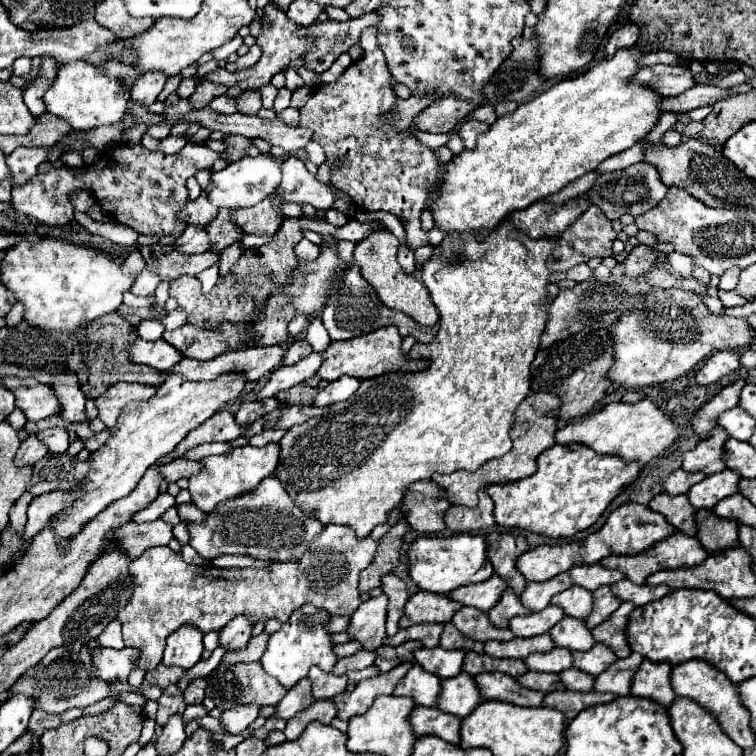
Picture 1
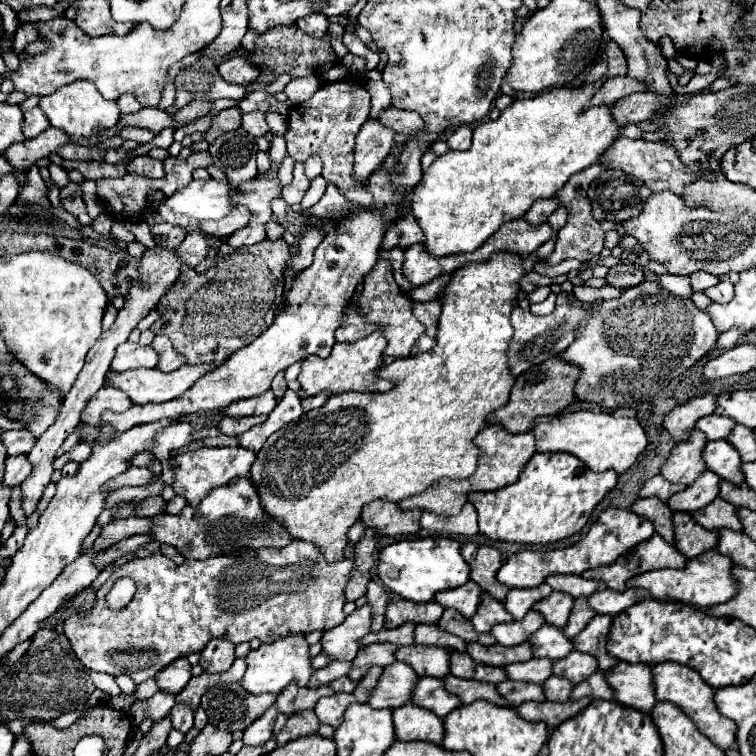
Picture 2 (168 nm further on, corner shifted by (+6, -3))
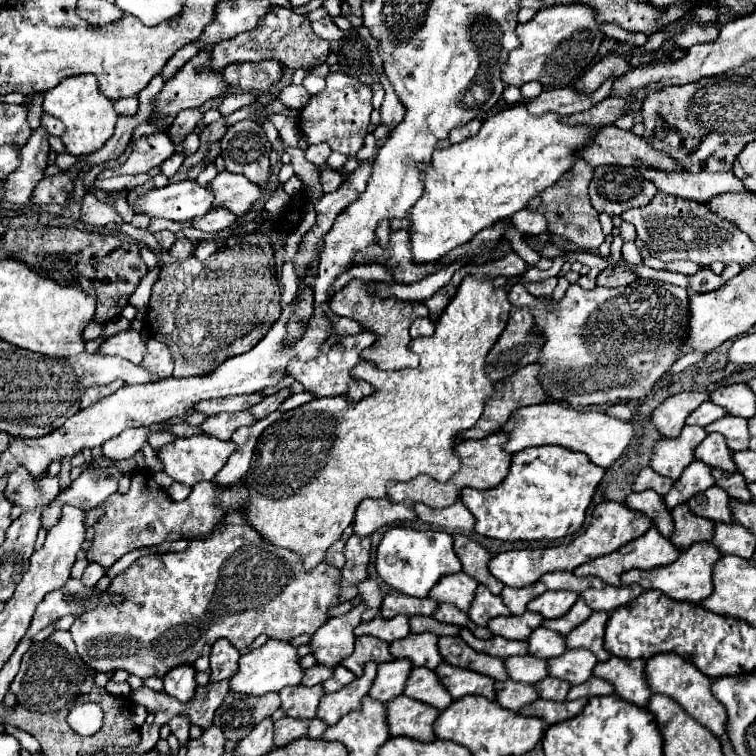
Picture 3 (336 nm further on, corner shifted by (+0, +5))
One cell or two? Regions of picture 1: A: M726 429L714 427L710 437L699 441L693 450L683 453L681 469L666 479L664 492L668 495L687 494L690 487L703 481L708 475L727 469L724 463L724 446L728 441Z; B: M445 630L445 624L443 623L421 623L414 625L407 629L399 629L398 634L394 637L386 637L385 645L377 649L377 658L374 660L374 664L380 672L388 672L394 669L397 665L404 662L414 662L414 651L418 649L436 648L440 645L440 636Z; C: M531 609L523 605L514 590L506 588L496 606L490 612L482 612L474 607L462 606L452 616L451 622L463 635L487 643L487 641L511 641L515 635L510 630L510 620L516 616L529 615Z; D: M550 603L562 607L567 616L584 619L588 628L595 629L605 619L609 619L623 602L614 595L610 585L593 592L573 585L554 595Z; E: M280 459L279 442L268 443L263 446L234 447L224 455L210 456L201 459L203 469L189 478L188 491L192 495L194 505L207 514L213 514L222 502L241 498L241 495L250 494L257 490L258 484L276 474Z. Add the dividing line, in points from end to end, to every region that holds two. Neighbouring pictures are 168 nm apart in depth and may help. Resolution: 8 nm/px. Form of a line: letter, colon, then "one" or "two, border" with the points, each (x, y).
A: two, border (681, 468), (688, 471), (701, 470), (707, 475)
B: two, border (385, 644), (396, 646), (406, 640), (417, 639), (424, 646)
C: two, border (487, 612), (487, 617), (495, 626), (508, 628)
D: two, border (593, 592), (592, 608), (584, 619)
E: one

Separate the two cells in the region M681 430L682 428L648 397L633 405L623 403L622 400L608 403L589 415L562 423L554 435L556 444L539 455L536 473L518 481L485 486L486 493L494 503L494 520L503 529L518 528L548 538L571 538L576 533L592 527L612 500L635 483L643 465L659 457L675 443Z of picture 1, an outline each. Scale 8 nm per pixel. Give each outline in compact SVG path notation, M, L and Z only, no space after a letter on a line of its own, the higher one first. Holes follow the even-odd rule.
M645 397L633 405L622 400L608 403L589 415L562 423L554 439L560 445L580 443L600 455L618 455L626 461L645 465L669 449L681 435L681 430L652 398Z
M556 443L543 451L538 458L538 471L529 477L508 483L494 483L485 486L486 493L494 503L493 515L497 525L504 528L528 530L548 538L571 538L576 533L592 527L606 511L615 497L633 485L641 473L643 465L626 461L618 455L600 455L590 447L580 443L560 445Z

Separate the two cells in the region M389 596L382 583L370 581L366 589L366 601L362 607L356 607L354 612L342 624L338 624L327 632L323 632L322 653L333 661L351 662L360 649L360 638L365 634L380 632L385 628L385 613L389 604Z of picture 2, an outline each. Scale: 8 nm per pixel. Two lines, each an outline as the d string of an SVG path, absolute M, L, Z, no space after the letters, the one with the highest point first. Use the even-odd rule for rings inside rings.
M370 581L366 589L366 601L371 609L371 626L372 632L380 632L385 628L385 613L387 605L389 604L389 596L387 595L386 588L382 583Z
M365 603L346 616L342 624L323 632L322 639L319 641L322 645L322 653L333 661L351 662L361 647L360 638L369 634L370 626L371 609Z

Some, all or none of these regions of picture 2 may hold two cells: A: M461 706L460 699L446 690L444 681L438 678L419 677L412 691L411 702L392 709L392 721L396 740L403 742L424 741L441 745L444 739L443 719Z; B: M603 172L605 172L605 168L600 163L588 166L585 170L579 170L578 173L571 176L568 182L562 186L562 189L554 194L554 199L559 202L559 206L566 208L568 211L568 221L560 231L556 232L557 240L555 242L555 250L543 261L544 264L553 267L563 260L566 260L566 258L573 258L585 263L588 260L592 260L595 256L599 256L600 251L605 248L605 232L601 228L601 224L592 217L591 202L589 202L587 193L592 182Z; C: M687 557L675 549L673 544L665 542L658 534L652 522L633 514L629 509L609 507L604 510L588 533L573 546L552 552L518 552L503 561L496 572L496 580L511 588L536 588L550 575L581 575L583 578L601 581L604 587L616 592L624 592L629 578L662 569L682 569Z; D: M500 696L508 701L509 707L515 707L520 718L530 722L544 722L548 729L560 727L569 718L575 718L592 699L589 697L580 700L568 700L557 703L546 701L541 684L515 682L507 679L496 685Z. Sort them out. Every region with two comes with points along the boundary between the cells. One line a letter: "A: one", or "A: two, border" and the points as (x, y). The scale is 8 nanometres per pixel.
A: two, border (411, 700), (413, 703), (429, 709), (442, 719)
B: one
C: two, border (654, 532), (644, 541), (622, 553), (611, 563), (591, 567), (580, 574)
D: two, border (545, 701), (529, 700), (515, 707)

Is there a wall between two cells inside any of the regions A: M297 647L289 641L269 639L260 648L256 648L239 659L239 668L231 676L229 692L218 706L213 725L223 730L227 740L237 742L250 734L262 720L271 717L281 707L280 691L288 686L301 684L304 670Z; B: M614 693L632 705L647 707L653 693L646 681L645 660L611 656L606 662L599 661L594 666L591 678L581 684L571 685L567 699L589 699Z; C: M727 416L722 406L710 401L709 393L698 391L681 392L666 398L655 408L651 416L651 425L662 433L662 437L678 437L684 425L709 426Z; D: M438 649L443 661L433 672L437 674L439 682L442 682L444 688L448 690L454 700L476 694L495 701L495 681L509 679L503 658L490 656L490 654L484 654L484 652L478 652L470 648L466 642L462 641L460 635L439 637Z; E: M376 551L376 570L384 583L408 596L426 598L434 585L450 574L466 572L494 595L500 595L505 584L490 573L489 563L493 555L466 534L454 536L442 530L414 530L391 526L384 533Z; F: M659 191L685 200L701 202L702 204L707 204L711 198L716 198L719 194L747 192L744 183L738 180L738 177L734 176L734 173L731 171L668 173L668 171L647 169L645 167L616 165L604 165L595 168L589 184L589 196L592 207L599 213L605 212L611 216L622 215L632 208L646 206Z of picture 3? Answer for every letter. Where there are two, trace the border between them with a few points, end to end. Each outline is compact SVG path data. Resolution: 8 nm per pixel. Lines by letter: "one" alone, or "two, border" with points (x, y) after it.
A: two, border (229, 691), (233, 690), (258, 696), (268, 692), (278, 693)
B: two, border (593, 676), (597, 675), (608, 681), (613, 686), (615, 692)
C: two, border (709, 401), (703, 401), (685, 419), (686, 424)
D: two, border (442, 661), (484, 673), (494, 681)
E: two, border (453, 536), (452, 546), (454, 553), (463, 570)
F: two, border (637, 167), (636, 169), (659, 190)

